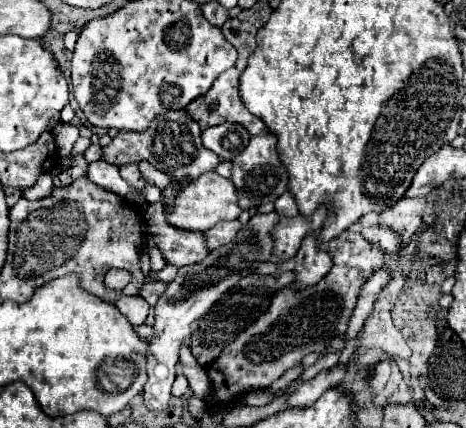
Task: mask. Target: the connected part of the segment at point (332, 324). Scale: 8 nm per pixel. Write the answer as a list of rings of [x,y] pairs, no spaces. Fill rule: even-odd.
[[[344,231],[328,243],[328,251],[334,257],[334,269],[326,273],[316,285],[298,287],[290,283],[282,287],[270,309],[246,329],[234,343],[230,343],[210,365],[208,377],[214,387],[214,393],[206,397],[208,405],[218,401],[230,401],[234,395],[240,395],[250,389],[264,389],[282,377],[288,369],[302,363],[310,353],[328,351],[332,337],[342,337],[348,331],[350,317],[354,313],[360,289],[364,281],[386,261],[386,251],[362,237],[362,233]]]

